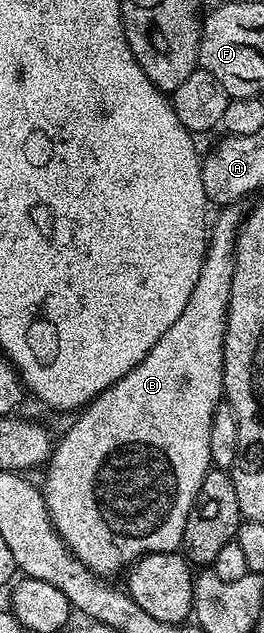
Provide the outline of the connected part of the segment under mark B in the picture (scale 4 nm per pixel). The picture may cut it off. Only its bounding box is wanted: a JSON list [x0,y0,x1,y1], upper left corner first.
[43,205,243,577]

